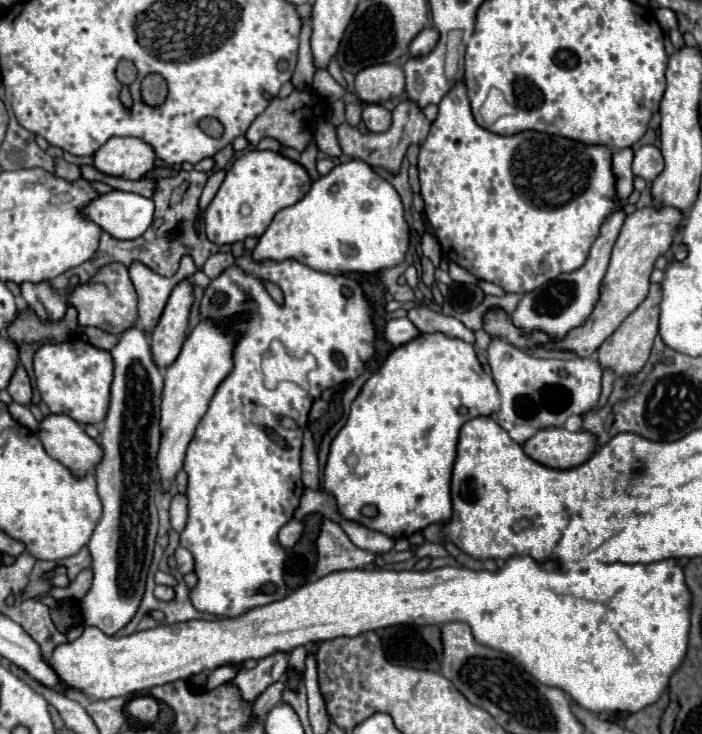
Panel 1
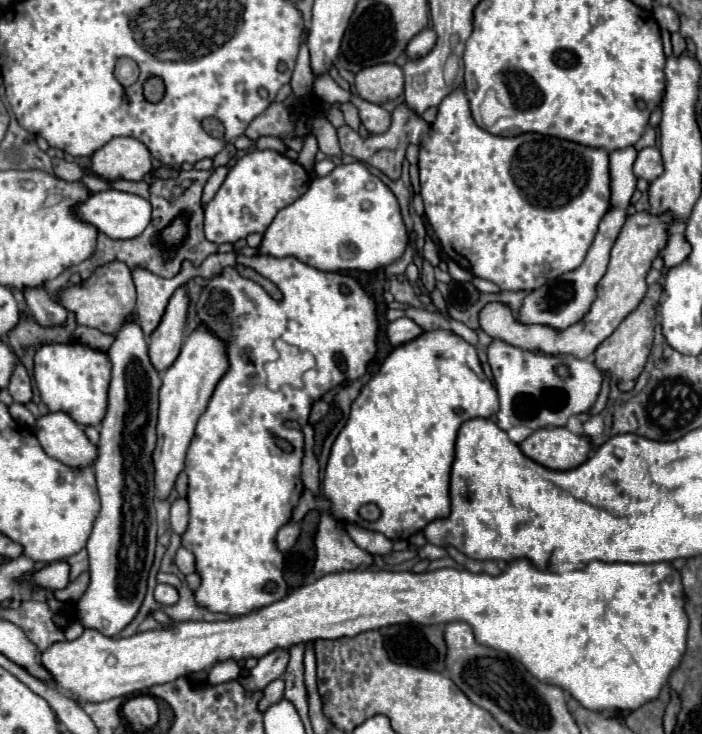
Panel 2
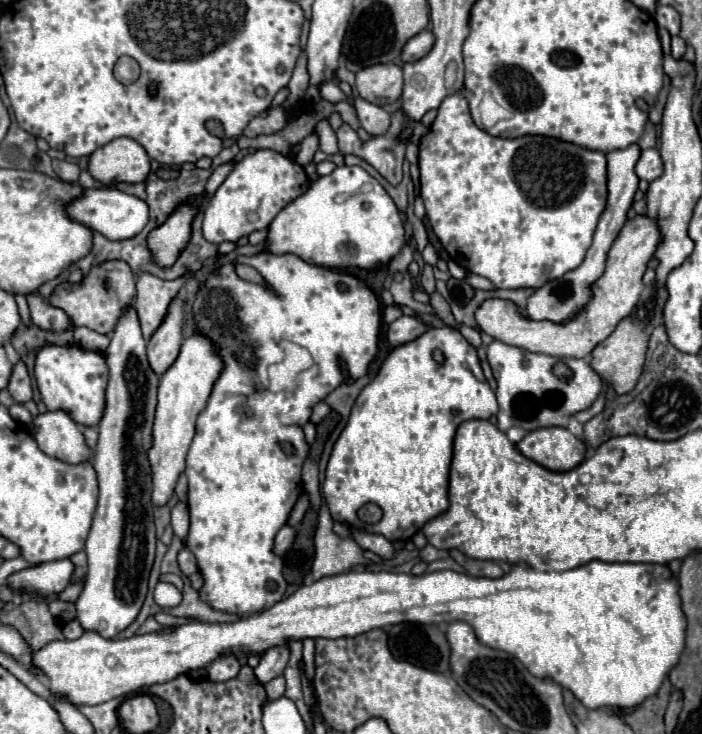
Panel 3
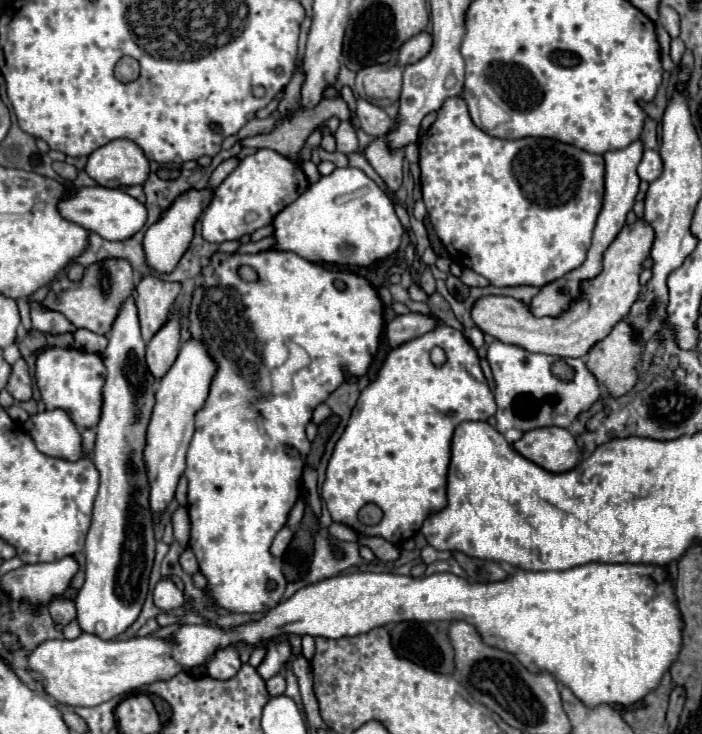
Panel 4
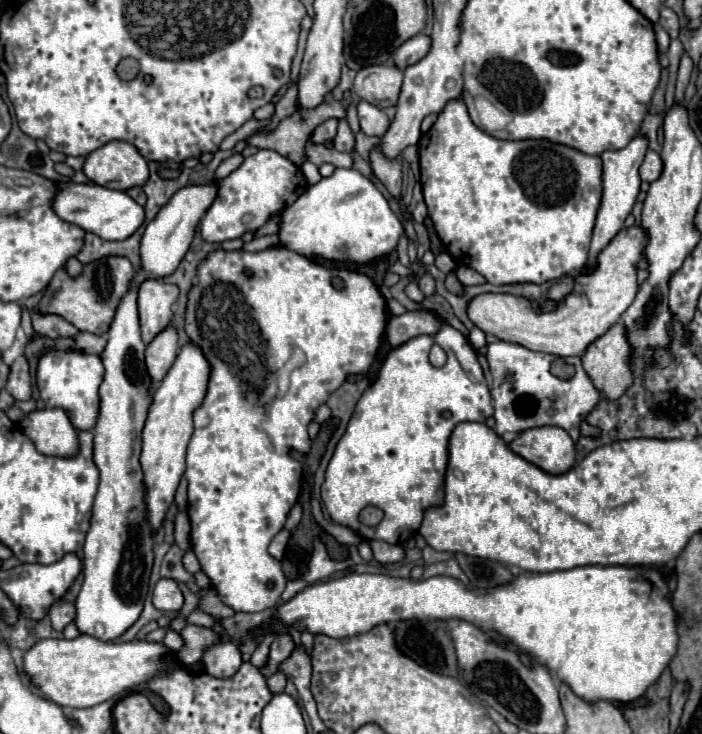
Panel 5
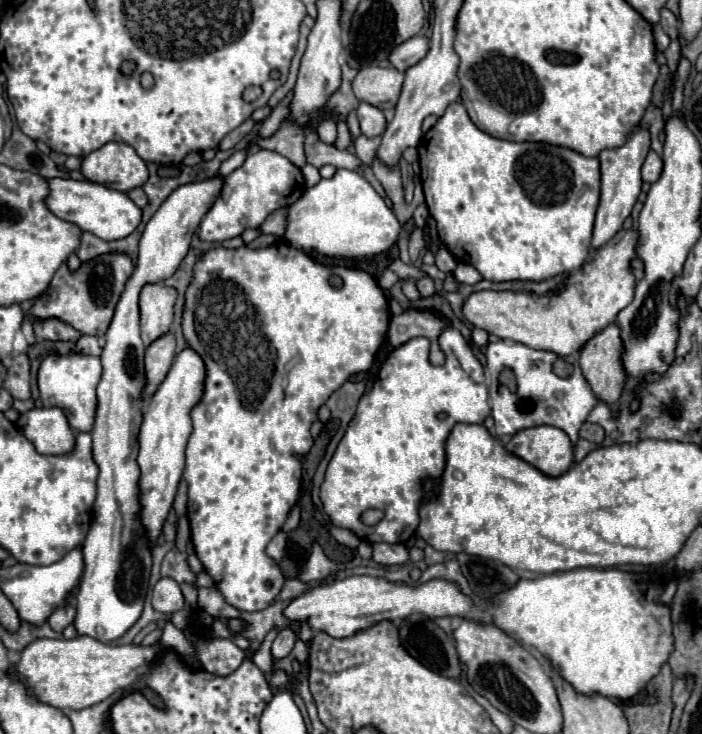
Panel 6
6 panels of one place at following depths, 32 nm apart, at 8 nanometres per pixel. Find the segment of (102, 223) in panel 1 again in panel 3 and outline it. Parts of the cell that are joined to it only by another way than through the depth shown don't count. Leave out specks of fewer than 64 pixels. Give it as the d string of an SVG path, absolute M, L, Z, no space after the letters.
M90 188L90 190L84 190L76 200L66 204L66 214L72 220L84 224L86 228L100 232L108 240L126 240L136 236L146 226L148 204L118 188Z

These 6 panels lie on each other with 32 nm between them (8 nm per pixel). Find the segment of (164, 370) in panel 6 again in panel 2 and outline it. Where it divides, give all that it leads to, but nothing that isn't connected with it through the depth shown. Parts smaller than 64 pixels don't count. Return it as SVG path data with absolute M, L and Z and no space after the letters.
M178 288L162 316L162 322L152 332L148 344L150 362L158 372L164 372L180 354L186 326L186 310L188 310L186 290Z

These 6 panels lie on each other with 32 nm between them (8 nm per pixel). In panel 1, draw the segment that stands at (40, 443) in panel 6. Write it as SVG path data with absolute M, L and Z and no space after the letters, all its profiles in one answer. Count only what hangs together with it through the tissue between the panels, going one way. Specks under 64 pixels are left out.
M50 414L38 424L38 438L44 450L62 462L74 476L84 476L96 468L100 446L84 428L66 414Z

